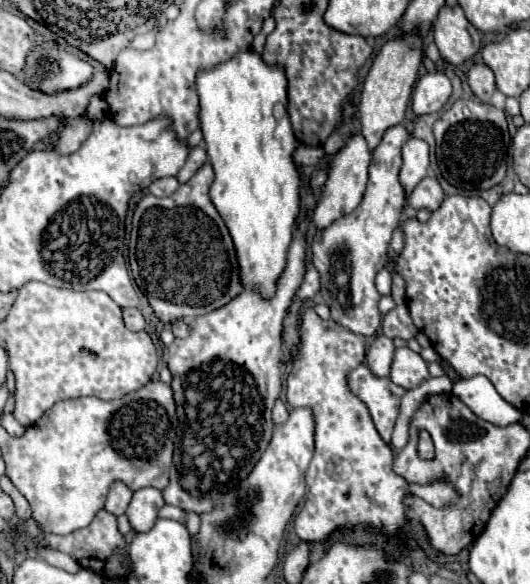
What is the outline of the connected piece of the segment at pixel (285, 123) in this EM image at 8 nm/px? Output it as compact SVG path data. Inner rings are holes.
M247 50L247 52L237 52L233 58L229 58L227 62L221 62L217 64L215 68L211 70L201 70L197 74L197 80L195 80L195 90L197 90L197 96L199 96L199 122L201 122L201 132L203 132L203 140L205 140L206 152L208 161L212 165L214 171L214 180L209 188L209 196L211 196L211 202L215 204L217 212L221 214L221 218L225 220L231 236L233 236L233 242L235 242L235 250L237 250L237 258L239 258L239 268L241 268L241 280L247 288L255 288L257 292L261 292L265 298L271 298L275 294L275 284L277 284L277 278L279 274L283 272L285 268L285 262L287 262L287 248L291 244L291 238L293 238L295 222L297 222L297 216L299 216L299 174L297 174L297 168L295 168L295 162L293 162L293 152L295 148L299 146L299 142L295 140L293 136L293 130L291 130L291 122L289 122L289 115L287 112L287 76L285 76L285 70L281 66L267 66L261 58L261 54L257 54L255 50Z

